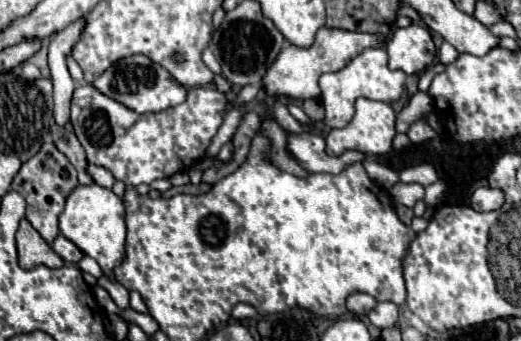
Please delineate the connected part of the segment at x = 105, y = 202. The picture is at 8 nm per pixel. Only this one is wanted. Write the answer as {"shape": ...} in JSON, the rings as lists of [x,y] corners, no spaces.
{"shape":[[[99,184],[77,186],[59,216],[59,228],[83,254],[99,262],[105,276],[111,276],[113,268],[125,260],[125,206],[113,190],[101,188]]]}

